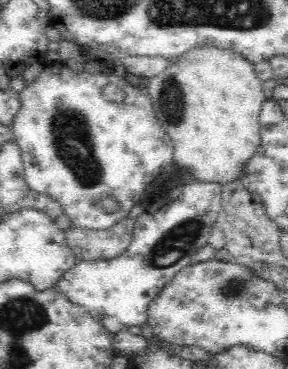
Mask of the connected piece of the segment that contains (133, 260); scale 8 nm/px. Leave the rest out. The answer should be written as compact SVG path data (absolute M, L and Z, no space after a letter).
M193 178L183 186L172 187L167 194L156 198L155 204L151 204L139 220L135 220L131 245L123 255L95 262L78 262L63 274L57 287L71 302L83 307L93 319L101 322L114 335L127 332L133 326L145 325L151 302L180 270L191 265L193 254L208 244L222 206L222 186L217 182L202 182Z

